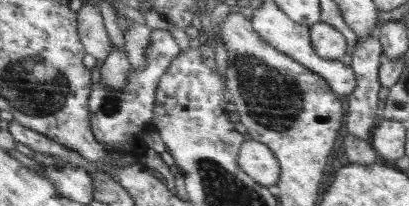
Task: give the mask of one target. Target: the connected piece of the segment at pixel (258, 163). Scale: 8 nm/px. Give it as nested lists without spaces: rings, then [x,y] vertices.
[[[248,139],[240,153],[242,168],[252,178],[257,179],[262,186],[273,188],[278,184],[281,178],[281,165],[266,143]]]

